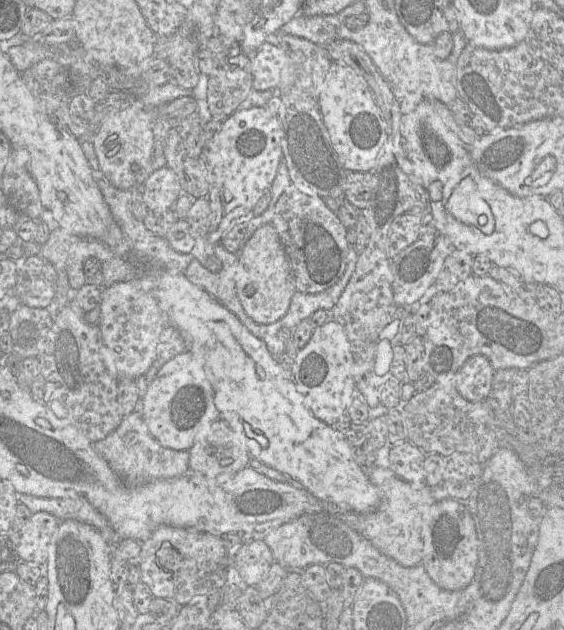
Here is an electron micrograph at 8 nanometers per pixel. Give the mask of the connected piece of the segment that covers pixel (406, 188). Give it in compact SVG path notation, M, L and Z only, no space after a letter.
M336 40L325 46L325 49L332 61L350 67L366 81L374 96L381 117L385 122L385 142L383 150L376 166L369 171L374 176L374 187L371 192L371 198L366 208L360 210L364 214L369 227L368 243L364 250L359 253L354 272L338 302L331 311L333 321L338 322L343 327L349 341L353 355L352 377L355 383L355 392L358 393L358 397L361 397L370 409L371 419L373 416L385 416L386 412L391 410L384 408L380 401L381 389L389 378L395 378L402 383L409 382L405 364L404 348L409 341L417 336L415 333L414 315L418 304L397 305L394 300L391 259L387 254L387 240L390 226L397 217L407 212L422 211L423 215L428 213L431 200L427 190L421 185L421 179L414 172L413 165L409 160L408 155L406 152L405 155L402 155L402 150L400 148L402 145L402 114L389 84L382 77L370 57L353 41Z

